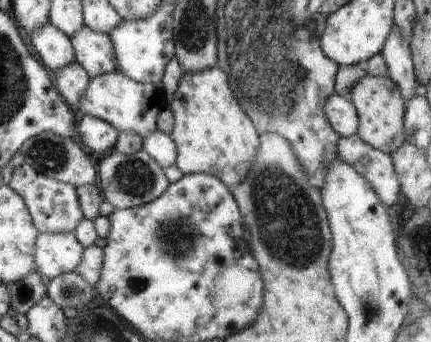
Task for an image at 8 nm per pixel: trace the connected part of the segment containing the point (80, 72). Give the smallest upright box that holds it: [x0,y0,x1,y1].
[53,60,90,116]

